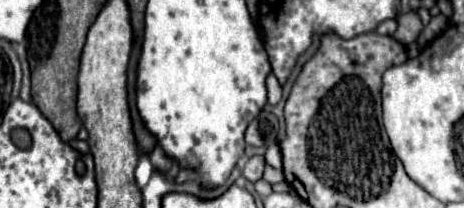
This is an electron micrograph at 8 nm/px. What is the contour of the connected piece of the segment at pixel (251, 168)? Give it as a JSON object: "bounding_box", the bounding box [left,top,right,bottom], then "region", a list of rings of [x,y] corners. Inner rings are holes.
{"bounding_box":[243,156,265,182],"region":[[[251,156],[243,166],[243,176],[251,182],[257,182],[265,170],[265,156]]]}

